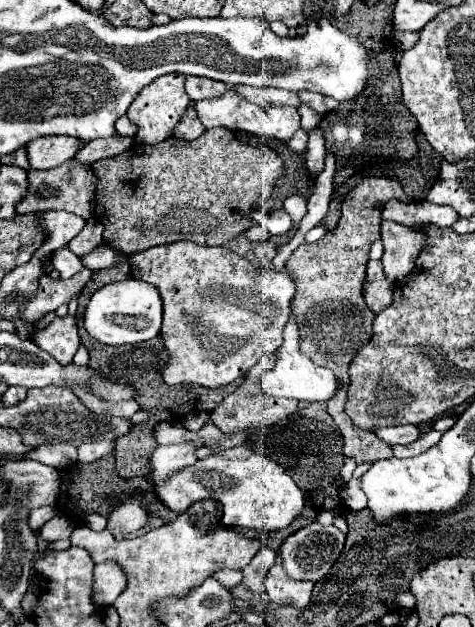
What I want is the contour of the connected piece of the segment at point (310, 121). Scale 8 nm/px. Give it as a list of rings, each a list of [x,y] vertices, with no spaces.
[[[301,105],[299,107],[299,115],[301,115],[301,127],[305,129],[305,131],[311,131],[315,125],[319,125],[319,121],[321,121],[321,117],[309,107],[309,105]]]

